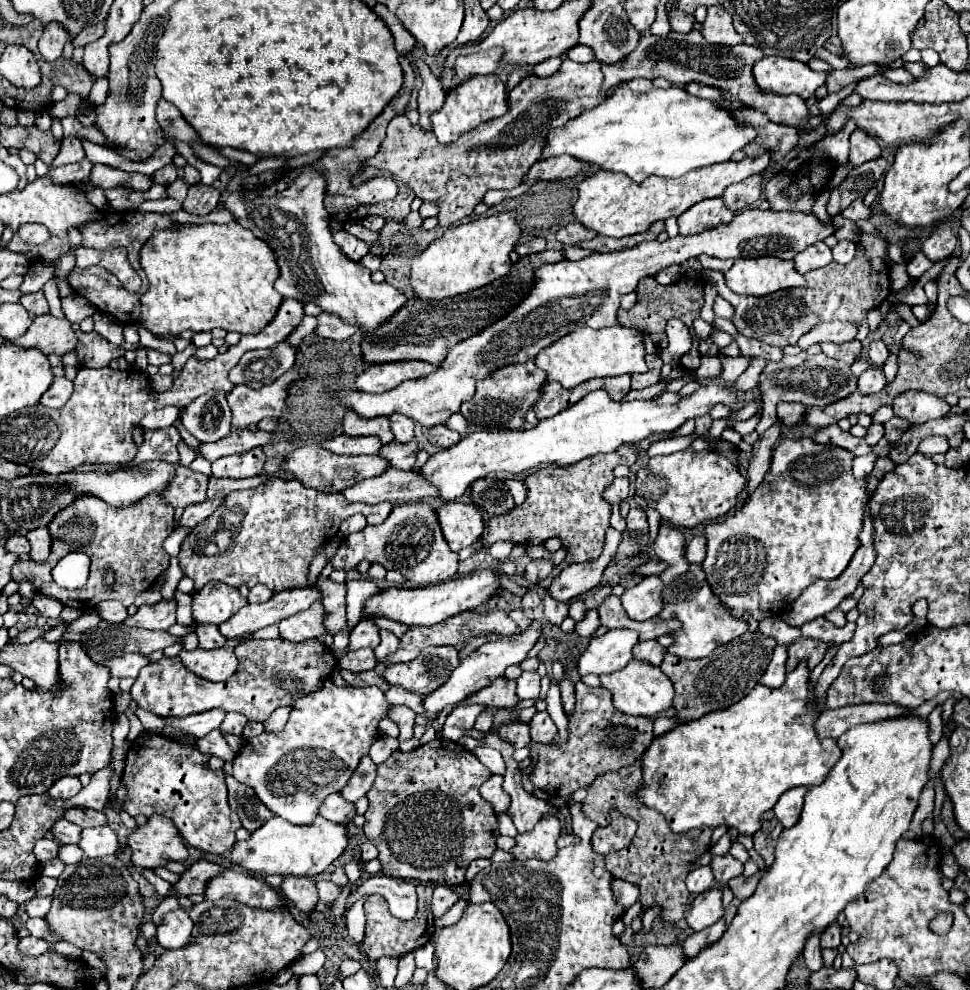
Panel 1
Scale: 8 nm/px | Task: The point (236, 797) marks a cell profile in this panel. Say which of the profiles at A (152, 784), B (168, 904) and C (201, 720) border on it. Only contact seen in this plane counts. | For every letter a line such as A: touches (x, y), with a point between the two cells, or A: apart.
A: touches (228, 803)
B: apart
C: apart

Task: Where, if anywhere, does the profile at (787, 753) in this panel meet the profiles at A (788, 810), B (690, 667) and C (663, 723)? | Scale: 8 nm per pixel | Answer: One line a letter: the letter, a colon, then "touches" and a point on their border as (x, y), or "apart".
A: touches (786, 791)
B: touches (719, 709)
C: touches (666, 731)

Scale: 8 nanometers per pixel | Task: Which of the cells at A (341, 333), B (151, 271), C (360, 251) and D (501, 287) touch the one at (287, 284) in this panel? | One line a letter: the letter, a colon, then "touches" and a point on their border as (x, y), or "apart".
A: touches (341, 320)
B: touches (272, 252)
C: touches (342, 251)
D: touches (388, 319)

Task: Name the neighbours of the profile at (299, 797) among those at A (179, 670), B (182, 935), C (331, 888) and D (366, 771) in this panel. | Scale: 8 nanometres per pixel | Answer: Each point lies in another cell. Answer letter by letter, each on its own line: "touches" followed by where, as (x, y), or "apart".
A: touches (310, 692)
B: apart
C: apart
D: touches (353, 772)

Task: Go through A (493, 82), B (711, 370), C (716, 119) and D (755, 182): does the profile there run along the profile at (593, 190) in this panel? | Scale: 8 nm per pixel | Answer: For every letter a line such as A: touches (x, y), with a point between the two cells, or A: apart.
A: apart
B: apart
C: touches (658, 175)
D: touches (738, 182)

